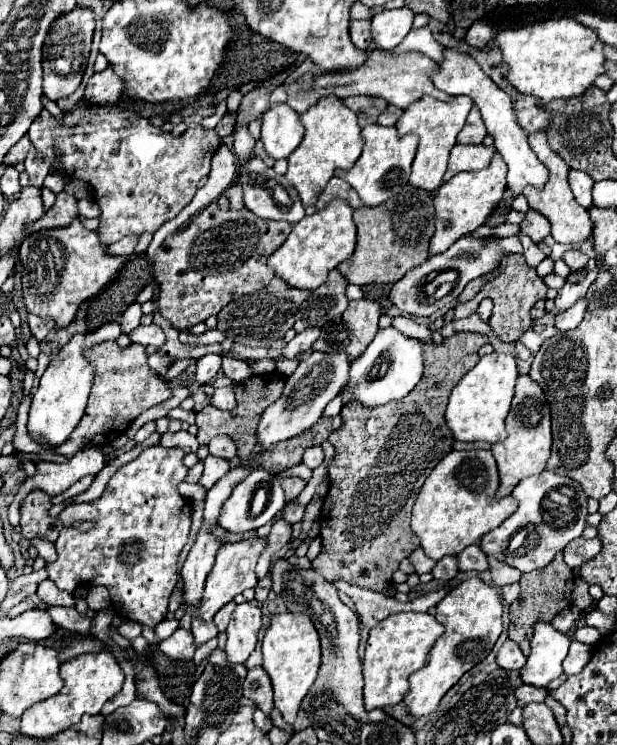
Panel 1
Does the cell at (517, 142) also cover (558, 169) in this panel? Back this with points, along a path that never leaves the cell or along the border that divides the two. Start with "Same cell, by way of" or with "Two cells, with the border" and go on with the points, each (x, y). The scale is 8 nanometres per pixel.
Two cells, with the border (524, 195), (526, 188), (544, 189), (545, 185), (548, 185), (549, 182), (549, 168), (539, 161), (537, 154), (531, 149), (528, 134)

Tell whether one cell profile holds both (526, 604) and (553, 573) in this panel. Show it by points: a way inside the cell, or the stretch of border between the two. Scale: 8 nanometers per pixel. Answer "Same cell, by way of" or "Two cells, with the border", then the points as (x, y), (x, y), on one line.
Same cell, by way of (540, 589)

